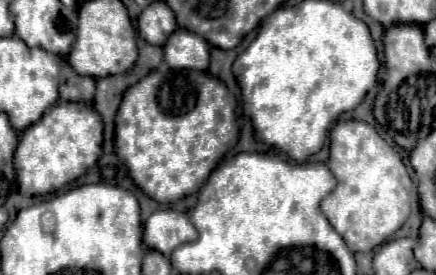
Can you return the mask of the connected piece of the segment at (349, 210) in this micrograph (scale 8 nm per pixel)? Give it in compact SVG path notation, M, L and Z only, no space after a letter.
M340 120L330 132L328 168L334 172L338 184L334 192L322 200L322 212L352 252L370 252L408 220L412 180L398 152L394 152L374 126L362 120Z

